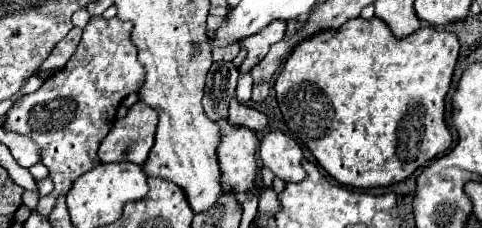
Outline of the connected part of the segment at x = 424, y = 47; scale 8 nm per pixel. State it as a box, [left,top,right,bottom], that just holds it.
[274,18,460,188]

